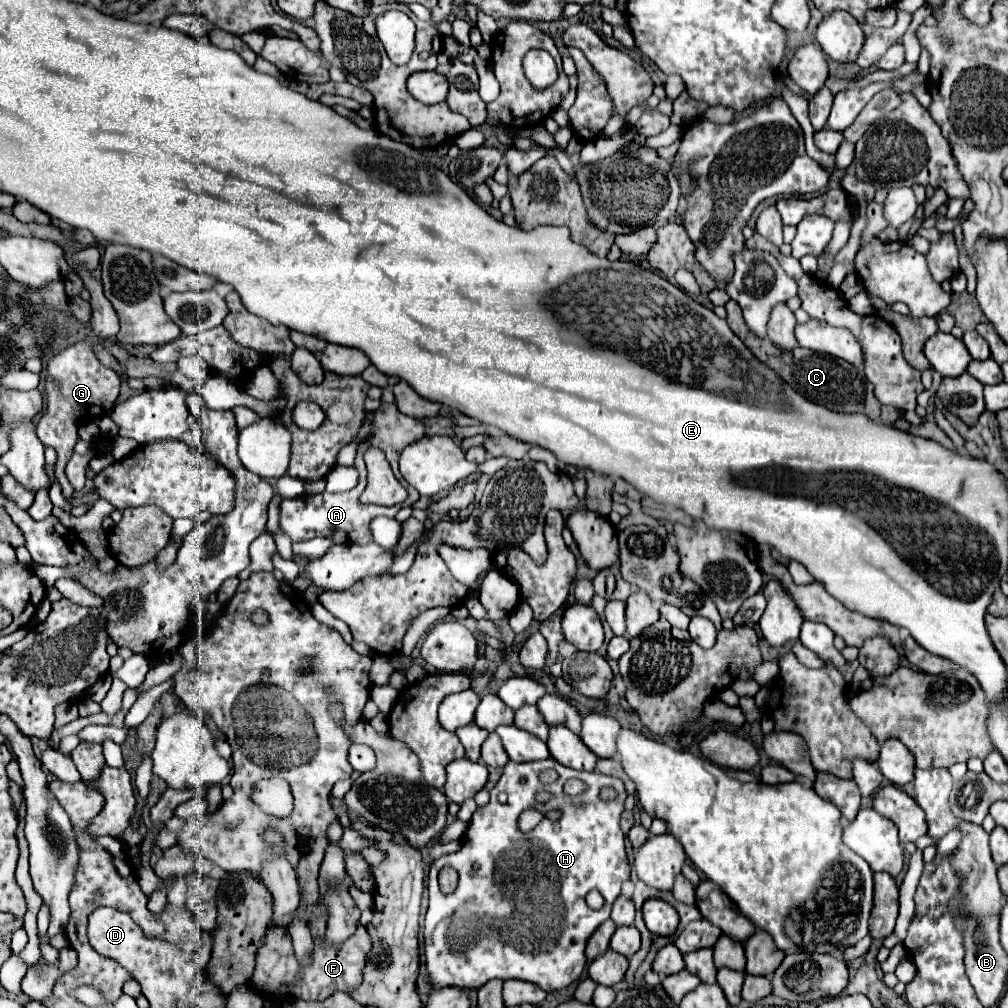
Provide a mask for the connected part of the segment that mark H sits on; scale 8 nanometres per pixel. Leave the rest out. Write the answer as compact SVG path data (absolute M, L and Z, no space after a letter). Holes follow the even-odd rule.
M552 758L542 760L542 762L526 762L526 764L508 762L504 766L502 778L490 790L490 802L474 812L470 826L462 838L462 848L454 854L446 854L446 856L434 860L430 866L430 874L428 874L430 906L428 906L426 924L424 924L424 944L426 944L424 950L426 950L426 970L428 970L430 988L432 990L442 990L442 988L450 988L450 986L478 988L492 978L528 980L528 982L538 984L546 992L560 990L560 988L566 988L568 984L572 984L586 966L584 948L586 948L588 936L594 932L594 928L598 928L598 924L602 924L610 916L612 902L620 894L622 882L630 878L630 866L628 866L626 848L624 848L624 832L620 830L620 824L618 824L620 814L624 812L624 800L626 800L626 790L624 790L622 780L600 774L600 772L572 770L572 768L558 764ZM546 768L554 768L560 774L560 778L548 786L540 784L540 780L538 780L538 774ZM568 778L580 778L582 782L586 782L588 784L586 794L568 798L562 792L562 786ZM604 786L612 786L616 790L614 800L604 800L600 796L600 790ZM500 792L508 794L506 804L498 802ZM538 792L548 792L548 794L552 794L552 798L546 804L542 804L536 800ZM526 808L534 808L542 814L546 814L548 810L560 808L562 818L558 822L550 822L548 818L544 818L532 832L522 834L518 830L516 822L518 822L520 812L524 812ZM474 862L480 864L478 870L474 870L474 866L472 866ZM444 864L454 866L460 874L458 888L452 894L444 894L438 886L438 872ZM524 870L532 870L534 874L540 874L540 876L550 876L550 886L560 886L560 906L556 906L556 908L552 906L550 912L546 908L546 932L534 932L534 936L520 930L520 928L524 928L524 924L520 926L520 922L516 922L516 924L512 922L512 916L516 912L516 902L508 900L502 890L506 886L508 874L522 876L520 872L524 872ZM592 888L596 888L604 896L604 906L600 910L588 908L588 904L584 900L584 896Z

